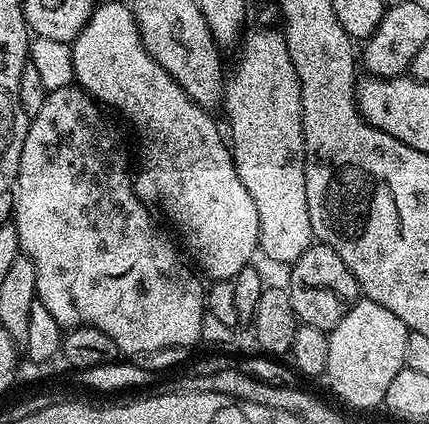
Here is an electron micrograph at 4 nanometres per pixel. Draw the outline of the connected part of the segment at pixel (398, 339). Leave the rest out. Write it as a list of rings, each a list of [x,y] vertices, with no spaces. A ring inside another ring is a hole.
[[[362,297],[359,298],[358,304],[348,313],[348,317],[344,317],[344,321],[340,321],[340,325],[336,325],[328,333],[328,365],[326,366],[325,378],[330,379],[330,387],[347,403],[350,407],[374,407],[385,400],[388,393],[388,385],[392,385],[392,377],[396,377],[396,373],[400,373],[400,369],[406,366],[406,358],[404,357],[404,349],[406,348],[406,336],[408,332],[404,321],[400,321],[400,317],[396,317],[396,313],[388,313],[388,309],[384,309],[384,305],[376,305],[372,300]]]

